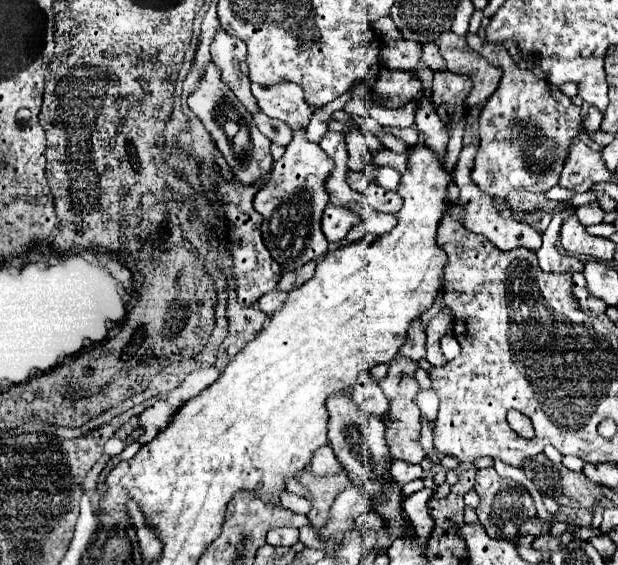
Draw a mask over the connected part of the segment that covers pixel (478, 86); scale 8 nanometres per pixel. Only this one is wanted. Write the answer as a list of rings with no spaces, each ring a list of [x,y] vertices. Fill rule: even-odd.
[[[443,32],[441,38],[437,40],[437,46],[447,62],[447,70],[453,74],[463,74],[473,82],[473,88],[465,100],[465,112],[469,112],[469,108],[477,106],[479,102],[485,102],[495,92],[503,76],[503,70],[491,66],[485,58],[471,50],[467,46],[465,36]]]

